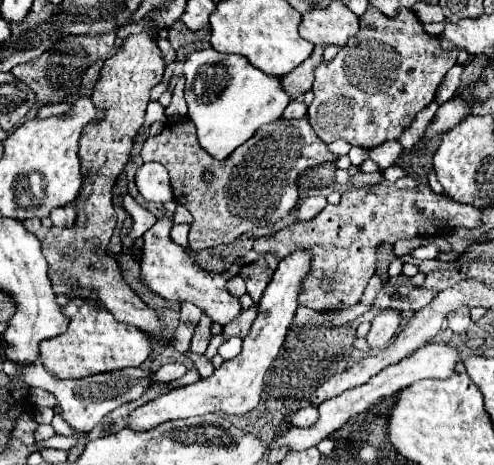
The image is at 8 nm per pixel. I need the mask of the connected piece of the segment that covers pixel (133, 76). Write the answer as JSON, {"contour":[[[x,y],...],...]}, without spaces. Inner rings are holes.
{"contour":[[[151,31],[129,37],[123,47],[105,61],[105,67],[99,73],[99,81],[93,89],[93,103],[105,109],[105,121],[89,125],[79,141],[79,159],[83,173],[83,187],[77,197],[77,219],[73,227],[59,229],[51,227],[43,239],[43,253],[49,263],[49,277],[55,293],[67,293],[71,289],[83,287],[97,293],[97,301],[107,309],[117,321],[129,323],[147,333],[161,335],[163,327],[157,319],[157,313],[147,307],[123,281],[117,259],[107,251],[109,239],[115,229],[115,209],[111,201],[111,189],[117,177],[123,173],[123,167],[131,159],[133,141],[143,125],[143,115],[147,103],[151,101],[149,91],[161,83],[165,63],[161,49]]]}

